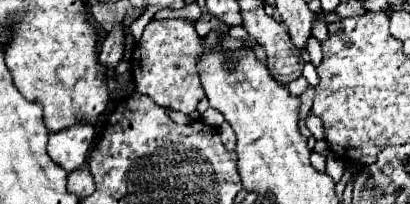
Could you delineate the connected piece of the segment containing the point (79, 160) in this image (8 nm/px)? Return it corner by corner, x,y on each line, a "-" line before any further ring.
76,124
72,128
50,134
48,154
66,172
72,172
86,164
92,142
94,142
94,128
90,124

